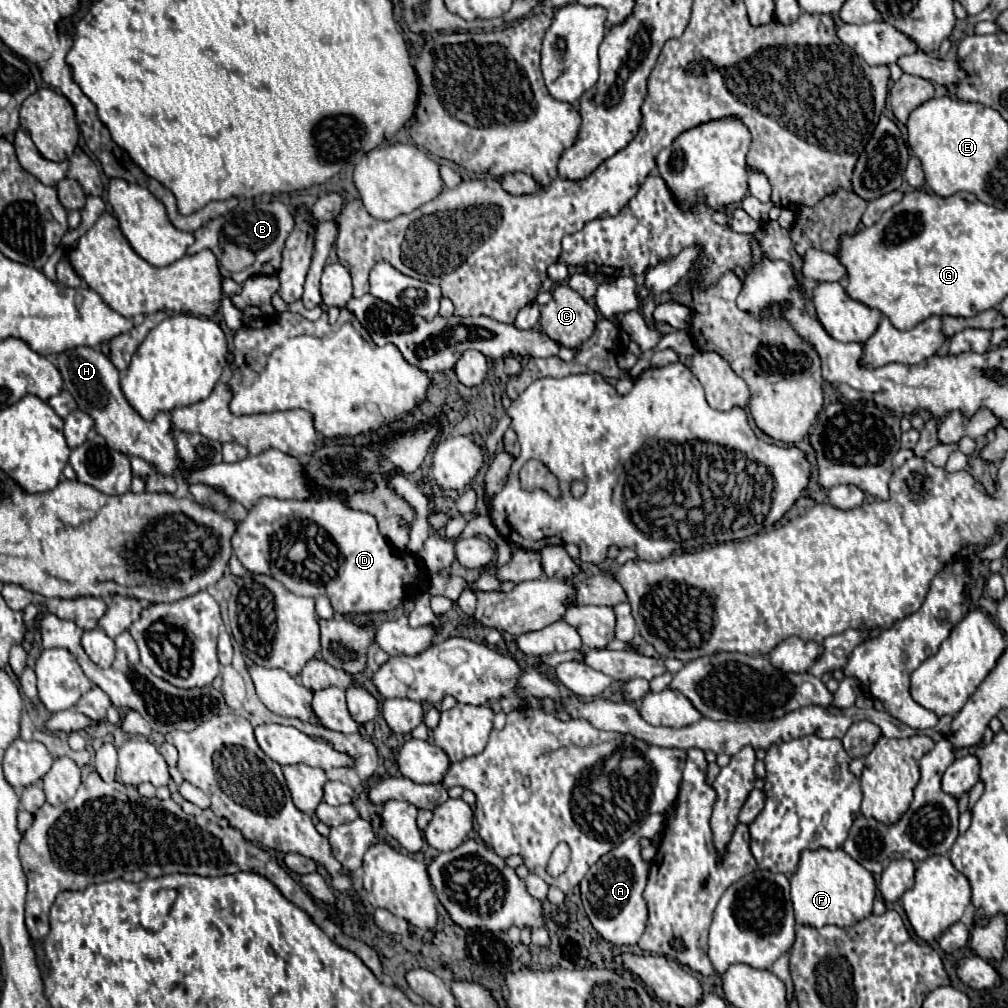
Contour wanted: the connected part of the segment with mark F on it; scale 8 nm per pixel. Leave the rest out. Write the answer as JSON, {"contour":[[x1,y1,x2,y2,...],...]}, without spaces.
{"contour":[[820,848,820,850,802,852,798,870,790,878,790,884,792,884,792,902,794,902,794,914,796,914,798,924,806,924,806,926,814,926,814,928,822,928,828,924,848,928,872,914,872,902,876,896,874,876,862,864,852,860,844,850,830,852,826,848]]}

